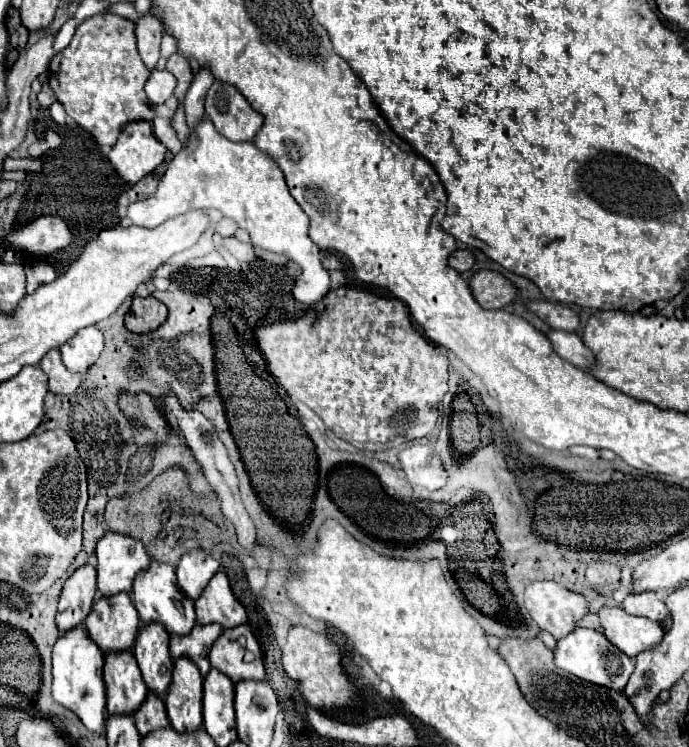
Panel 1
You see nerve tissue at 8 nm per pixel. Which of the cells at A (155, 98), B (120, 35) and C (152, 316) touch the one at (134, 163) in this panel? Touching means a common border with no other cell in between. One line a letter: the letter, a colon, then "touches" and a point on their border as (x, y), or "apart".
A: apart
B: touches (121, 132)
C: apart

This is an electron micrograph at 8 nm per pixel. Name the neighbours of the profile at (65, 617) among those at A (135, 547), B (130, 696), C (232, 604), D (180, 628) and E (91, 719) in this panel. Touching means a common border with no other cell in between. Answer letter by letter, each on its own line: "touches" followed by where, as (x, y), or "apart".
A: touches (96, 580)
B: apart
C: apart
D: apart
E: touches (72, 627)

